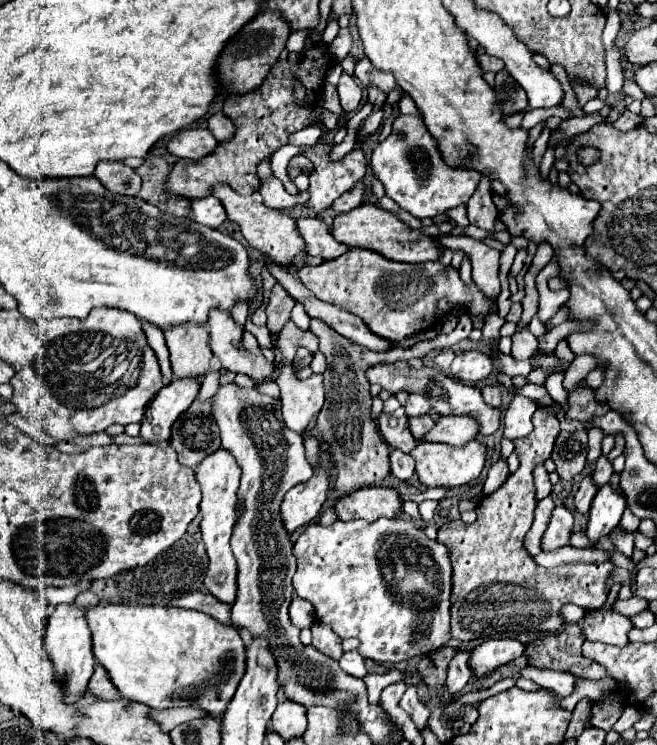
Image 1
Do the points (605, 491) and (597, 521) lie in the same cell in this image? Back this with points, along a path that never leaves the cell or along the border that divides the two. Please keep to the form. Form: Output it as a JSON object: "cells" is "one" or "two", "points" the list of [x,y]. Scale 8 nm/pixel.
{"cells":"one","points":[[600,509]]}

